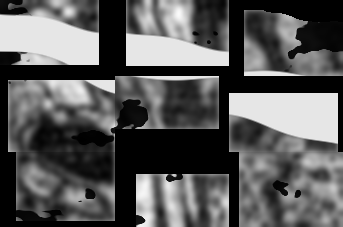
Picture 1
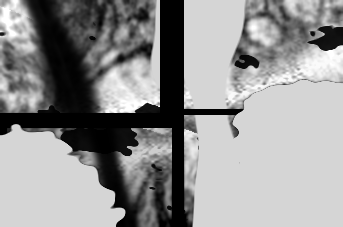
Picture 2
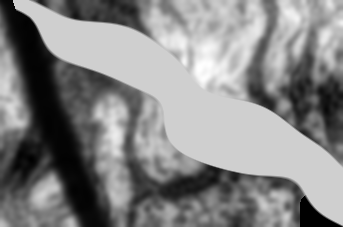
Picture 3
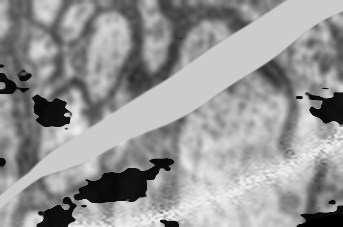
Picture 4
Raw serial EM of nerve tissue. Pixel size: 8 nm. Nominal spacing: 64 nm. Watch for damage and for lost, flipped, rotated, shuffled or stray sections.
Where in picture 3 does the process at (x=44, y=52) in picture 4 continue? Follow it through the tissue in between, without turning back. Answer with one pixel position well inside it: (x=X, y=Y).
(x=49, y=191)

